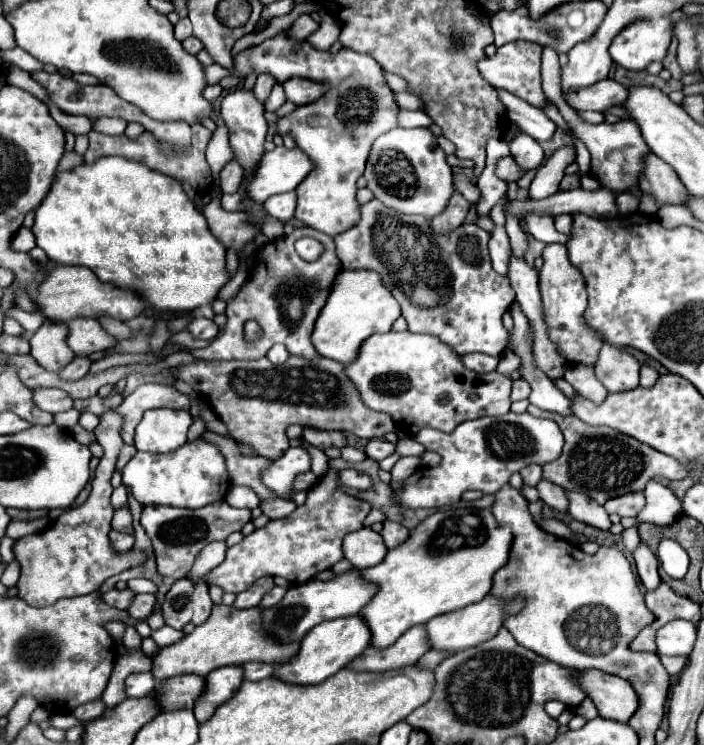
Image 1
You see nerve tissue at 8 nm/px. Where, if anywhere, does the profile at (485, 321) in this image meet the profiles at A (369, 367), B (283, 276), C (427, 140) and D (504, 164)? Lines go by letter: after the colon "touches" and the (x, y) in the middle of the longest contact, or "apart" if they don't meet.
A: touches (437, 338)
B: touches (335, 252)
C: touches (398, 210)
D: apart

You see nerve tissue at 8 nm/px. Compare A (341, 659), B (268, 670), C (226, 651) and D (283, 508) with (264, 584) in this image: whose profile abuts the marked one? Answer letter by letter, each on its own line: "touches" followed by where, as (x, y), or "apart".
A: apart
B: apart
C: touches (244, 608)
D: apart

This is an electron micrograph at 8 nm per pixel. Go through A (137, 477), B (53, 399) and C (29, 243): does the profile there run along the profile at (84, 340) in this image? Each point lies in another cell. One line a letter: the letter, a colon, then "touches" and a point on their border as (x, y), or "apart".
A: apart
B: apart
C: apart

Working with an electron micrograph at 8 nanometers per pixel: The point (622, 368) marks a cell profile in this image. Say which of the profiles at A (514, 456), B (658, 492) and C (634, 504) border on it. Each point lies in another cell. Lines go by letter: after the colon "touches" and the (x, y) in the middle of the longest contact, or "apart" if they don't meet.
A: apart
B: apart
C: apart

